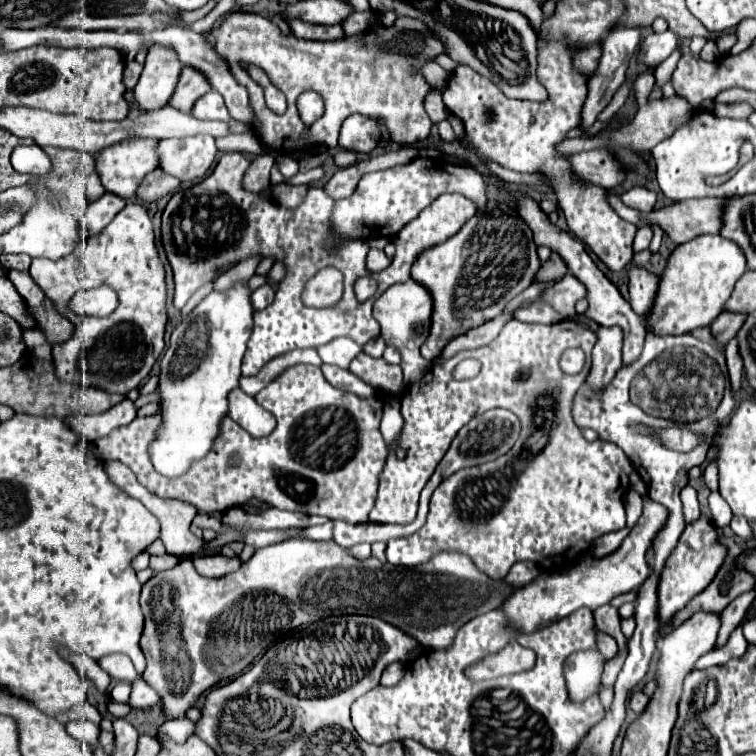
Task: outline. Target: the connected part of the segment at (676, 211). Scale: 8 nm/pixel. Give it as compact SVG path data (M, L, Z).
M738 197L690 199L642 215L642 223L656 223L678 245L708 233L720 233L726 205Z

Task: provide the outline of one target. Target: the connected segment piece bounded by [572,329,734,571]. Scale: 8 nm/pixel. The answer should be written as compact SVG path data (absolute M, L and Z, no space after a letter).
M652 329L648 331L646 335L646 341L644 341L644 349L640 353L640 357L630 363L630 365L622 365L618 369L618 373L614 375L614 379L602 387L602 389L592 389L588 383L584 383L576 397L574 397L574 407L572 407L572 415L574 415L574 423L578 427L590 427L594 429L602 441L612 441L616 443L628 457L630 461L634 463L636 471L642 475L642 479L646 481L648 485L648 495L652 501L656 503L662 503L668 511L670 511L670 521L666 523L666 529L662 529L662 535L658 535L654 539L654 549L650 549L650 565L654 565L654 569L662 571L664 563L666 563L666 557L672 553L676 541L680 539L686 523L684 523L684 517L682 517L682 501L680 501L680 491L682 487L688 485L688 471L694 467L694 465L702 465L706 461L706 455L708 455L708 449L710 449L710 443L712 443L712 437L716 435L720 423L732 413L734 409L734 397L732 397L732 391L730 391L730 383L728 383L728 377L726 377L726 387L724 387L724 397L718 405L718 409L714 411L714 415L710 417L704 417L702 421L696 421L696 423L688 423L686 429L698 433L702 437L702 441L688 453L678 453L678 451L670 451L666 445L660 443L660 439L654 439L654 437L648 437L648 435L642 435L634 429L634 425L646 425L654 431L660 431L660 421L658 417L646 417L646 413L642 413L642 409L638 409L636 405L630 405L630 399L628 399L628 387L632 379L636 376L636 373L640 372L645 366L646 361L652 361L654 357L658 357L658 353L664 353L666 349L674 347L678 337L674 335L656 335Z

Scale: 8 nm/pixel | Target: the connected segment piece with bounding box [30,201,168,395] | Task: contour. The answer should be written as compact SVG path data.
M128 201L106 229L80 243L72 255L58 261L46 257L32 259L30 275L72 323L74 311L70 309L70 301L78 291L108 285L118 293L118 307L114 313L108 317L80 315L80 323L74 323L74 335L54 345L52 357L62 381L80 387L100 387L120 395L136 389L152 371L152 365L164 349L164 327L168 321L164 265L154 245L152 221L146 207L138 201Z

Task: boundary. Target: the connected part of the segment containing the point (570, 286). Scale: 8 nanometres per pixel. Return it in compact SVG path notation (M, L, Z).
M566 273L566 277L562 277L554 287L542 293L542 297L546 297L546 301L550 301L550 305L554 305L554 309L558 309L564 319L574 319L574 307L580 299L586 299L586 295L584 283L570 273Z

